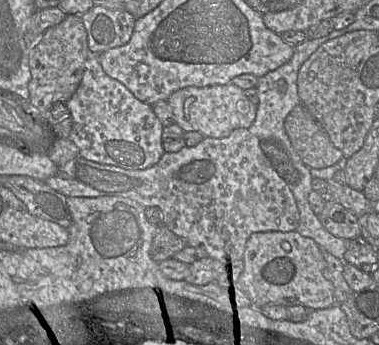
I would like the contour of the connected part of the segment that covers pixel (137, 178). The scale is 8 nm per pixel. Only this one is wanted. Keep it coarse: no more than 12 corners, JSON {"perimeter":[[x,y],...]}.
{"perimeter":[[248,128],[129,170],[80,156],[66,197],[158,207],[221,265],[300,212]]}

